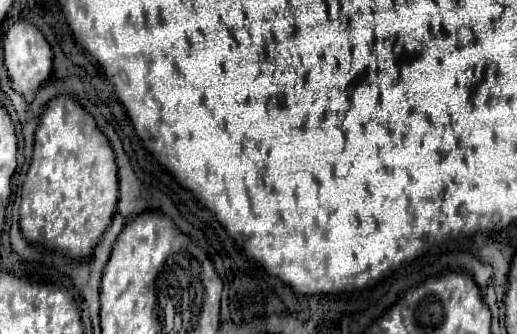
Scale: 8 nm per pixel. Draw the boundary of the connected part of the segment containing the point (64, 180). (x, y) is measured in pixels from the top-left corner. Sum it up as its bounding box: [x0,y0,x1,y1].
[20,96,118,262]

